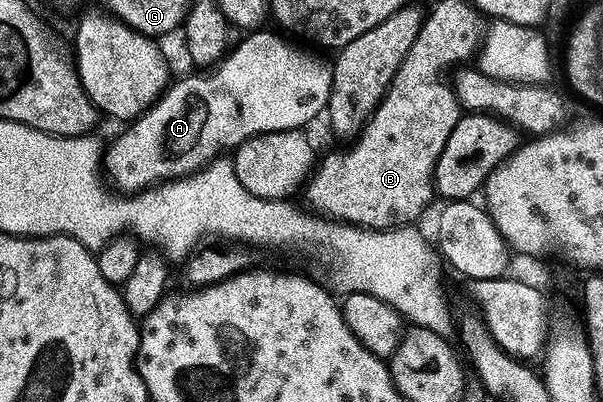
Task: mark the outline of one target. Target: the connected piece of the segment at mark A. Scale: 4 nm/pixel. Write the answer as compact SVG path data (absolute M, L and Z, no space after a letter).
M263 31L240 39L235 50L222 59L204 84L193 84L191 79L178 79L167 90L165 105L154 107L135 121L119 120L119 142L109 154L107 184L113 192L133 192L141 196L153 194L161 188L181 184L183 174L201 162L228 162L231 151L240 138L261 136L271 132L293 132L316 121L325 111L332 90L332 65L326 60L279 36L276 31Z

